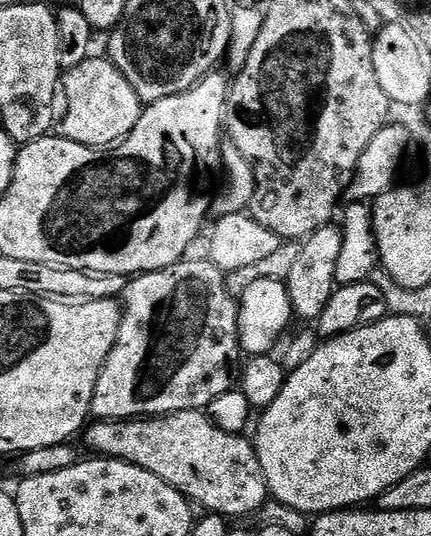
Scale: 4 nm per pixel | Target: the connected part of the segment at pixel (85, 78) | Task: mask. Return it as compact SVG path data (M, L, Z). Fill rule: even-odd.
M89 56L87 60L78 63L63 74L62 116L58 121L58 133L59 136L70 139L74 143L82 143L91 149L104 151L119 145L134 131L142 112L142 102L140 96L134 91L134 87L126 83L122 71L118 71L118 67L113 65L111 60L101 57Z

